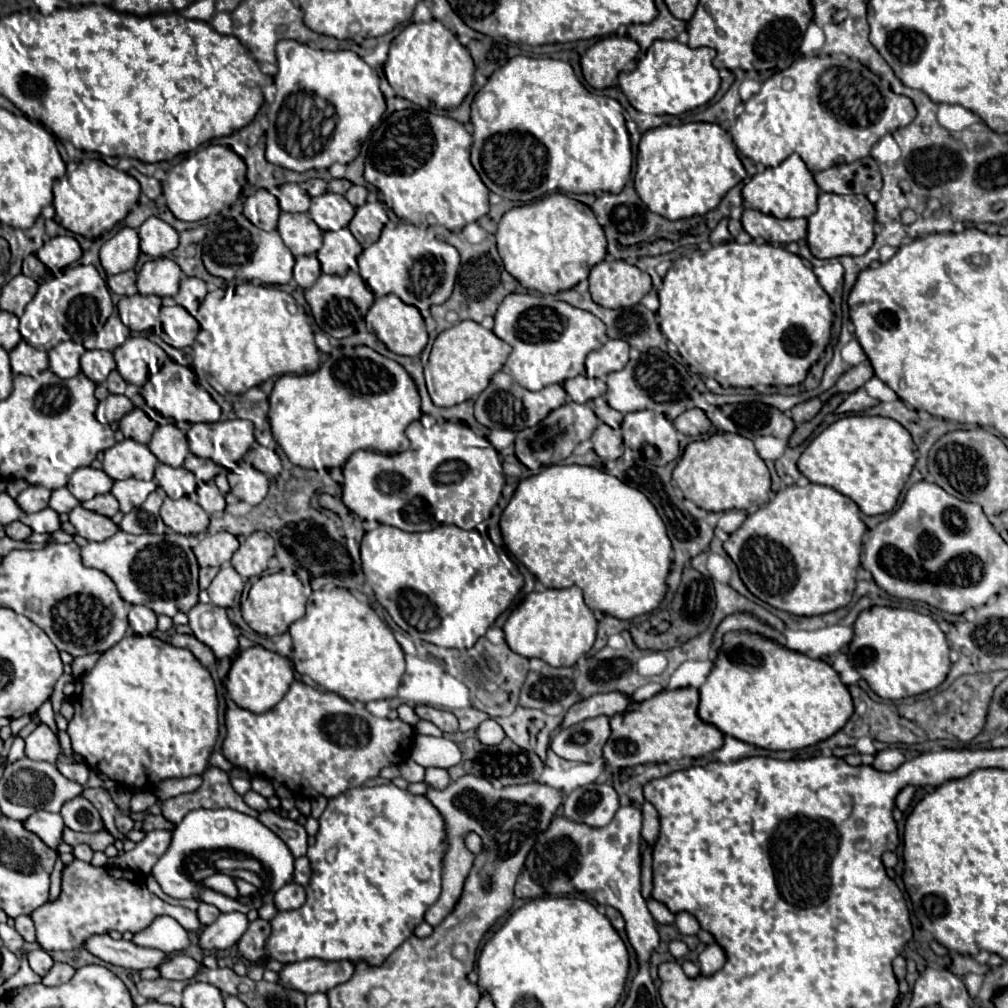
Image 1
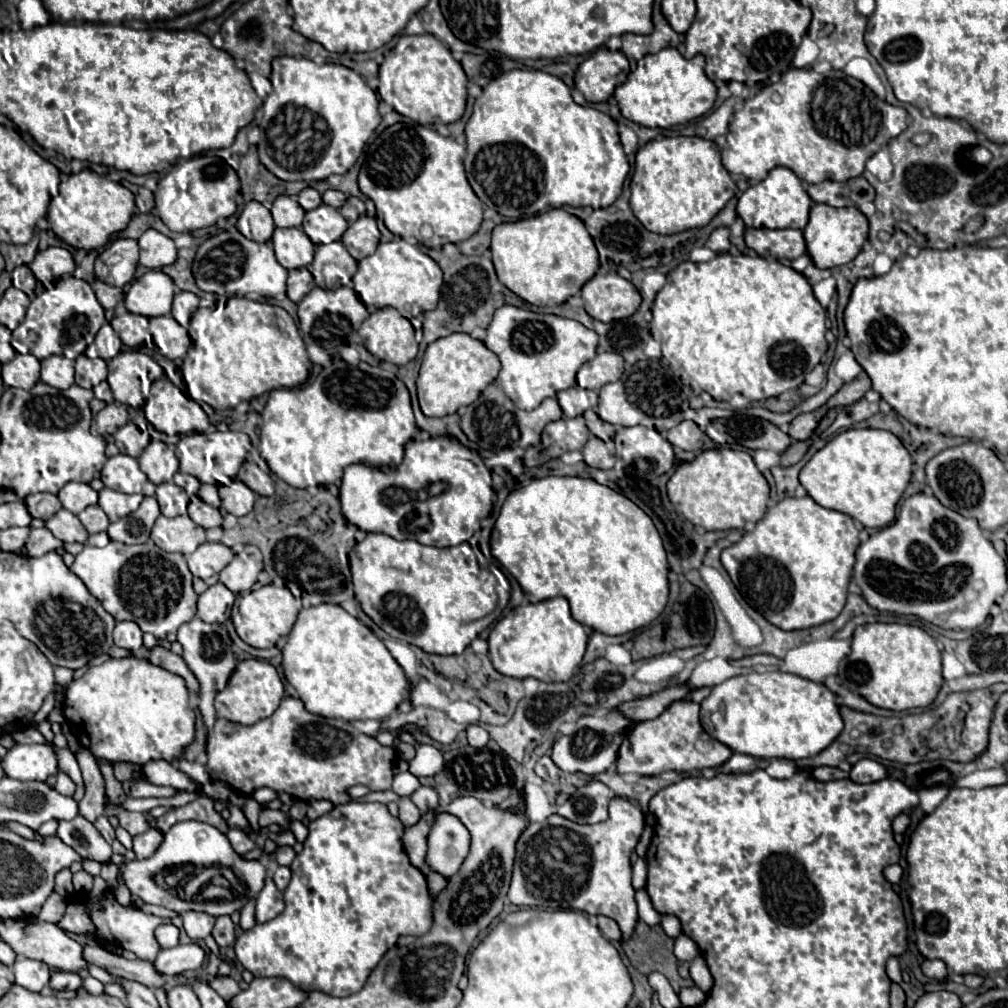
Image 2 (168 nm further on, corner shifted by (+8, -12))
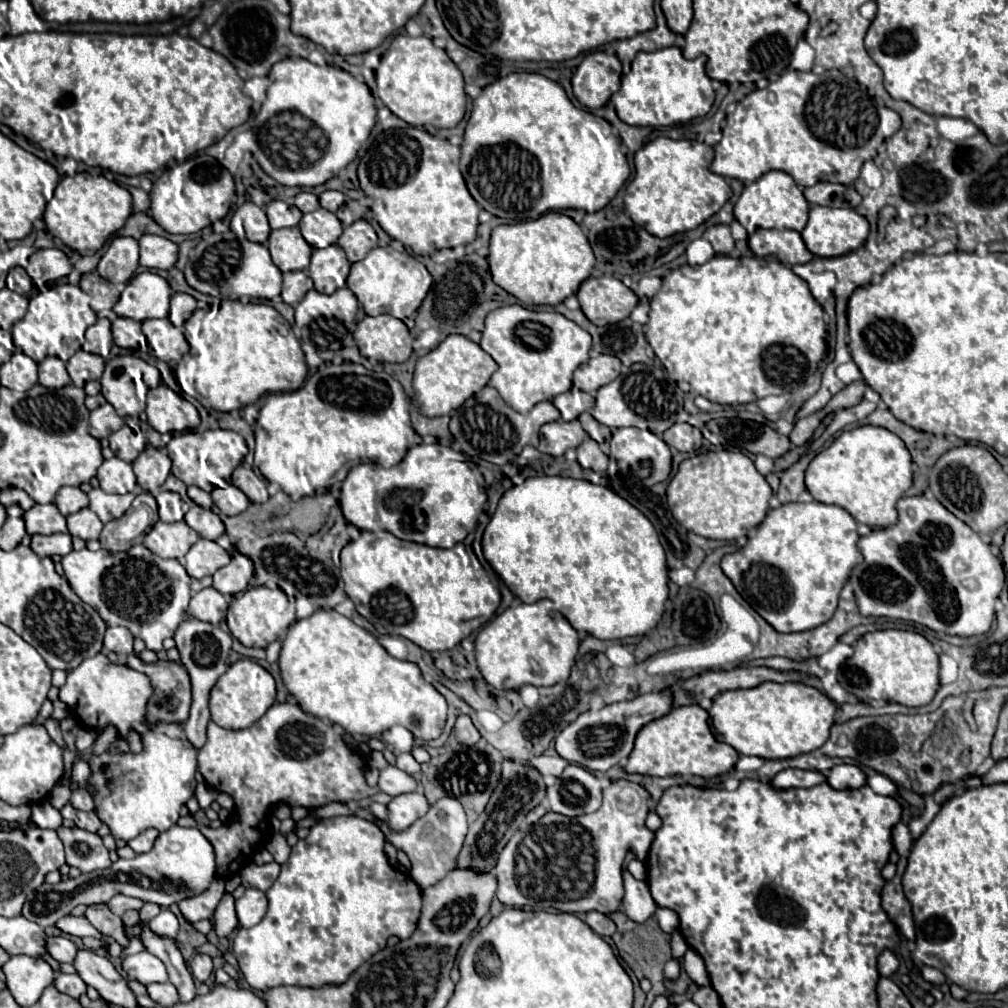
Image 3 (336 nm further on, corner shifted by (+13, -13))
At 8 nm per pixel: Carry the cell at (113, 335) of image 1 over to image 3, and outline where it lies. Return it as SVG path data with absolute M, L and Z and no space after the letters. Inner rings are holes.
M98 319L92 327L88 327L85 333L85 343L82 349L88 353L96 353L102 357L108 357L112 347L112 331L108 319Z

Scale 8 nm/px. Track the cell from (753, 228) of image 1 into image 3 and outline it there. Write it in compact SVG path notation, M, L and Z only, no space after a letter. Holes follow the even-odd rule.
M758 229L748 239L752 253L758 257L776 257L784 265L798 265L808 263L814 255L806 249L798 231L774 231L774 229Z

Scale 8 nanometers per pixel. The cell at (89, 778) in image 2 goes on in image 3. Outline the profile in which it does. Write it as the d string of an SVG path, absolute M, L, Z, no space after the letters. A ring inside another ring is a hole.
M76 789L72 793L70 805L74 809L80 809L80 811L92 811L94 809L94 801L92 801L92 795L88 793L88 789Z

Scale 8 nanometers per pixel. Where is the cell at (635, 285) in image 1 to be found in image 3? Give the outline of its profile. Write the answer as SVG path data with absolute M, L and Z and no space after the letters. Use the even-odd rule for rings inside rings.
M612 275L588 277L576 293L584 315L594 325L610 325L626 319L638 303L638 297Z

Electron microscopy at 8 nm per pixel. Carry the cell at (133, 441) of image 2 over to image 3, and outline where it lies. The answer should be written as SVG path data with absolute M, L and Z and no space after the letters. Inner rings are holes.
M124 425L122 429L118 429L110 435L110 449L114 451L116 457L120 457L128 463L132 463L142 453L144 447L146 447L144 435L134 433L128 425Z

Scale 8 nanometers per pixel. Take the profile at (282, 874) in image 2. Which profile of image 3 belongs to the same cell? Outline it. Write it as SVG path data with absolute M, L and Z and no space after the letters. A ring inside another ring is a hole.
M266 863L266 865L248 865L246 869L240 871L240 879L244 887L256 887L260 891L270 889L270 885L276 881L280 873L280 865L278 863Z

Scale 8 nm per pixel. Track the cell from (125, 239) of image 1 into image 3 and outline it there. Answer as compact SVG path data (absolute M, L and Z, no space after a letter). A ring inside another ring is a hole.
M114 237L98 263L98 273L112 283L126 283L138 267L138 241L132 237Z

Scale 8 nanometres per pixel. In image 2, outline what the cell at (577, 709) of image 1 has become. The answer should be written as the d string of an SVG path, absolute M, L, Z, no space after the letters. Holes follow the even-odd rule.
M685 684L683 686L671 686L671 688L663 688L661 692L657 692L653 696L623 702L615 710L619 710L631 722L643 722L643 720L651 720L651 718L659 716L671 702L683 700L687 696L689 696L689 688Z

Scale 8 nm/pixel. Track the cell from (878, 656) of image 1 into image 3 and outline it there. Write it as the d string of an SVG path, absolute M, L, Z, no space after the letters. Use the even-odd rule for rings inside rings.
M914 631L866 633L854 645L854 655L842 665L838 683L860 699L888 699L908 707L928 705L938 689L938 655L932 643Z

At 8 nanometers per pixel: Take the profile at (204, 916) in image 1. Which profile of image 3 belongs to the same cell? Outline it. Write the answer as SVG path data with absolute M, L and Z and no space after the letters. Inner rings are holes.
M218 877L210 883L206 891L202 891L200 895L182 899L178 907L190 923L196 923L200 919L210 919L214 913L214 905L218 905L218 897L222 897L222 893L224 893L224 879Z

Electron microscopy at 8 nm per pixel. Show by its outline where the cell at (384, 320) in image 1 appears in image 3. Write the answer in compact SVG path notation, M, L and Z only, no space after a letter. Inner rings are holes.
M390 315L364 317L354 331L354 341L366 359L402 363L412 353L412 341L408 327Z

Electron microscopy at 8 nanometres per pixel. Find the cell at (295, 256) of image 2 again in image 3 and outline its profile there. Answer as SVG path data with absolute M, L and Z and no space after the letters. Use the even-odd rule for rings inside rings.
M298 227L272 231L270 239L268 239L268 249L270 249L274 265L282 273L304 271L310 263L312 247L306 245Z

